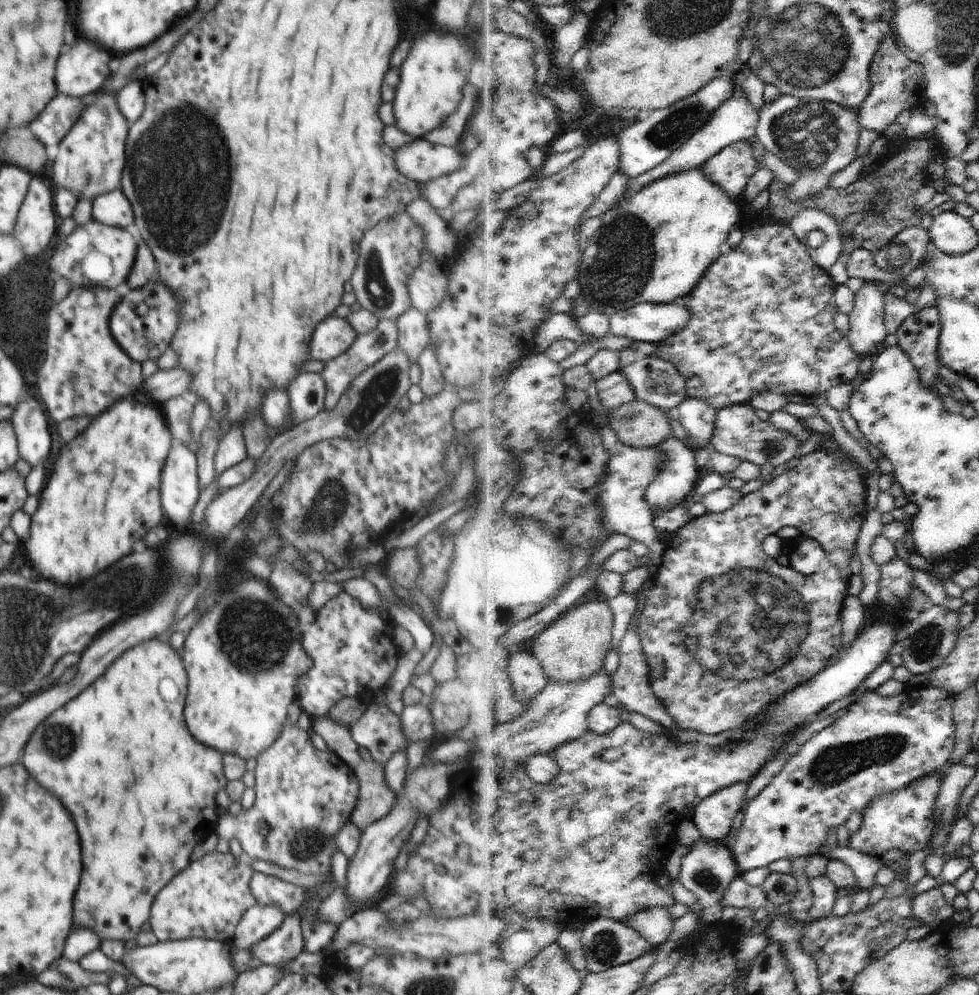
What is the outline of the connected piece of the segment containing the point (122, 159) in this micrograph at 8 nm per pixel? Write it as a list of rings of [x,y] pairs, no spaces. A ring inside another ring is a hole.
[[[106,90],[96,96],[94,102],[86,104],[82,110],[82,116],[78,122],[72,126],[70,132],[64,136],[59,144],[59,152],[54,160],[52,170],[52,180],[58,188],[64,188],[71,192],[77,199],[93,201],[97,196],[112,192],[121,188],[122,171],[126,166],[126,139],[129,133],[130,123],[122,116],[116,104],[117,94],[112,94]]]

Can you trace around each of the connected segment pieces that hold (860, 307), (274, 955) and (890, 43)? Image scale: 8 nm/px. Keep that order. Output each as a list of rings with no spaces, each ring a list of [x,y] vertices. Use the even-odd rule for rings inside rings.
[[[867,281],[857,293],[856,308],[851,318],[850,342],[852,348],[865,357],[876,360],[885,351],[889,330],[886,324],[885,289],[877,281]],[[878,348],[882,352],[878,353]]]
[[[302,912],[285,915],[280,928],[272,931],[268,938],[260,940],[256,946],[252,946],[250,954],[260,960],[262,965],[284,965],[300,956],[304,951],[300,918]]]
[[[894,28],[882,42],[881,50],[878,50],[872,70],[874,88],[870,98],[860,108],[860,122],[863,126],[878,130],[882,135],[890,124],[894,124],[904,114],[904,110],[914,111],[918,108],[926,94],[927,80],[924,64],[912,60],[902,47],[897,38],[897,29]]]

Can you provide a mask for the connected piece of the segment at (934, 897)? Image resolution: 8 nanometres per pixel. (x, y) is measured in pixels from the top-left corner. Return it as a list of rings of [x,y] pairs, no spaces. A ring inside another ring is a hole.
[[[940,887],[914,895],[914,914],[924,925],[942,924],[952,919],[953,908],[946,902]]]

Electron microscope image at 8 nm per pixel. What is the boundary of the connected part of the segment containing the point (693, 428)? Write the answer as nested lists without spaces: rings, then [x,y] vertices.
[[[687,398],[676,410],[678,419],[687,429],[696,446],[706,448],[712,442],[719,410],[706,398]]]

